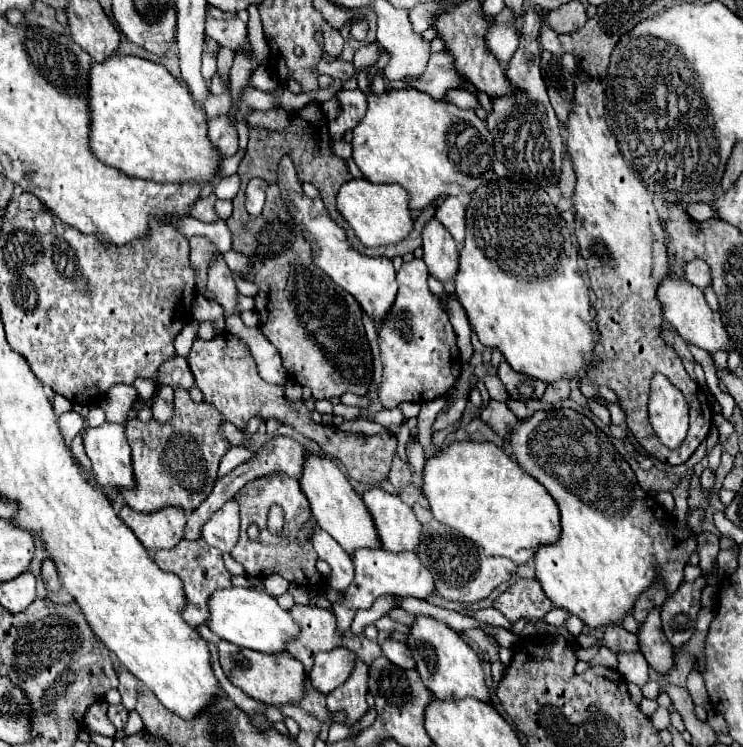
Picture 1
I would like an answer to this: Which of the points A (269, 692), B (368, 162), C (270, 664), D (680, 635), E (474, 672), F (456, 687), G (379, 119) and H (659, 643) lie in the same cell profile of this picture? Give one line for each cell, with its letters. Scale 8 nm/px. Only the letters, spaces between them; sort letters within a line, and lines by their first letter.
A C
B G
D
E F
H

